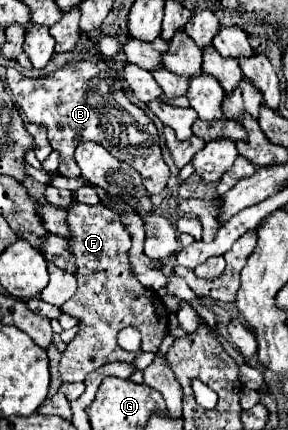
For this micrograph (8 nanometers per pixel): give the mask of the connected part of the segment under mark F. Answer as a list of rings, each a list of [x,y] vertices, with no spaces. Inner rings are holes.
[[[75,203],[67,209],[67,227],[69,227],[69,251],[75,255],[75,265],[77,265],[77,291],[75,295],[61,305],[61,311],[77,317],[81,321],[81,331],[79,335],[67,345],[65,351],[61,353],[61,361],[59,361],[59,377],[63,383],[73,383],[73,381],[83,381],[91,371],[95,371],[97,367],[105,365],[105,363],[113,363],[113,361],[135,361],[137,353],[129,353],[123,351],[117,345],[117,333],[123,327],[137,327],[141,333],[141,349],[143,351],[157,351],[159,343],[163,341],[163,337],[167,335],[167,317],[169,313],[165,313],[159,295],[155,297],[153,291],[145,289],[133,275],[131,275],[131,265],[129,265],[129,247],[131,247],[131,237],[127,233],[127,229],[123,227],[119,213],[111,211],[107,205],[99,203],[99,205],[81,205]]]

